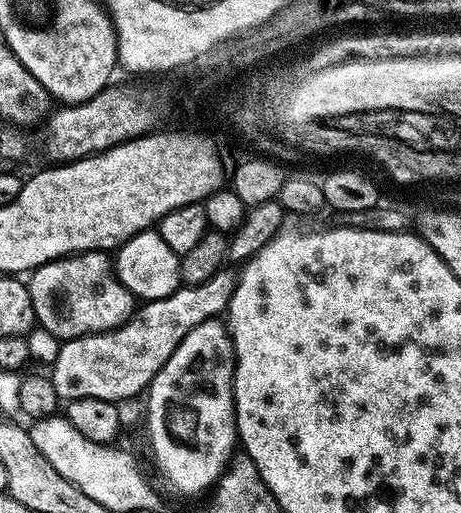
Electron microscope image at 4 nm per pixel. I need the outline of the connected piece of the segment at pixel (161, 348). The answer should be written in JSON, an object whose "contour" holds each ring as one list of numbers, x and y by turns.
{"contour":[[229,268,219,270,203,285,180,286,169,297,142,303,131,318,115,330,66,339,49,377,60,399,103,399,122,403,150,387,160,368,169,360,181,340,205,321,220,317,231,302,237,276]]}

